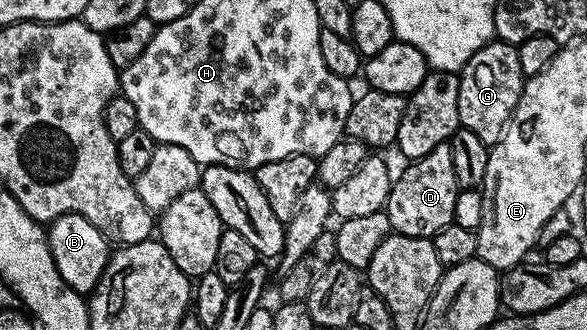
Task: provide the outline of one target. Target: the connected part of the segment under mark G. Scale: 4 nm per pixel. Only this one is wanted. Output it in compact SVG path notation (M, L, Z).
M501 38L491 40L483 48L476 50L472 58L468 58L458 77L459 125L472 130L472 134L476 134L476 138L480 138L480 142L484 142L487 146L498 144L506 132L506 123L510 121L520 102L523 83L517 47Z

